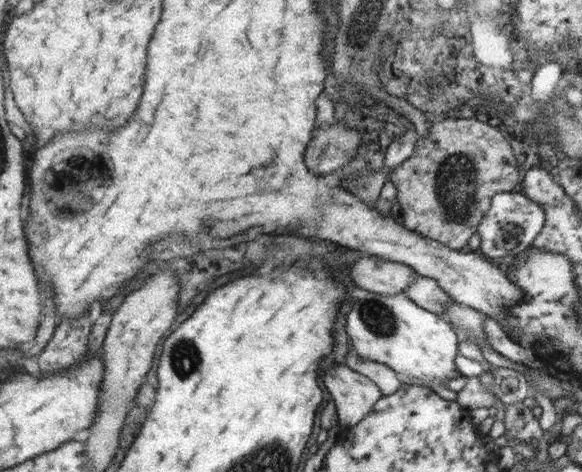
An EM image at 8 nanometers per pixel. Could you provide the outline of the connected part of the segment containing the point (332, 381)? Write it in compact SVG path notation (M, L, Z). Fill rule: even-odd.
M346 365L326 369L324 384L335 403L339 424L347 427L362 423L383 396L374 381Z

